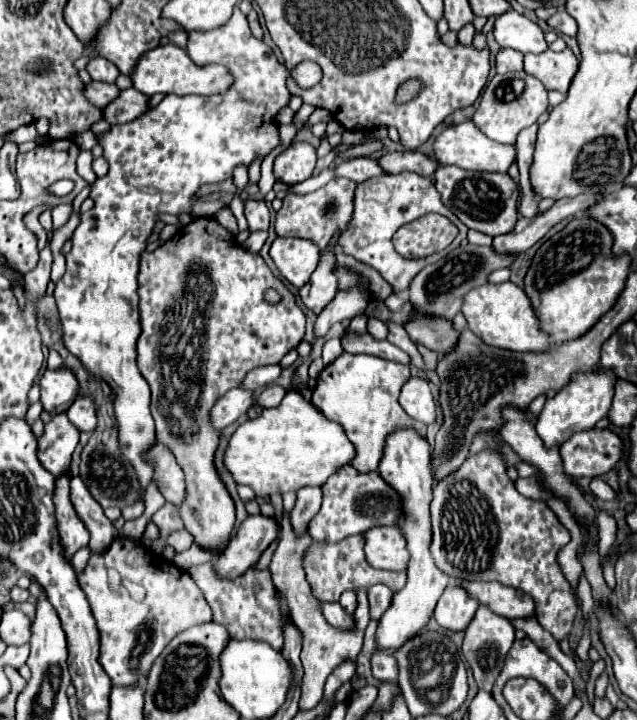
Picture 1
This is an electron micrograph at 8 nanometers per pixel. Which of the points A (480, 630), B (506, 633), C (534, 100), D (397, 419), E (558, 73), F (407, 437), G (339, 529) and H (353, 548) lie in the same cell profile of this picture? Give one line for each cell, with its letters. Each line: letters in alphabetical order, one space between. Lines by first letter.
A B
C
D
E
F
G
H

